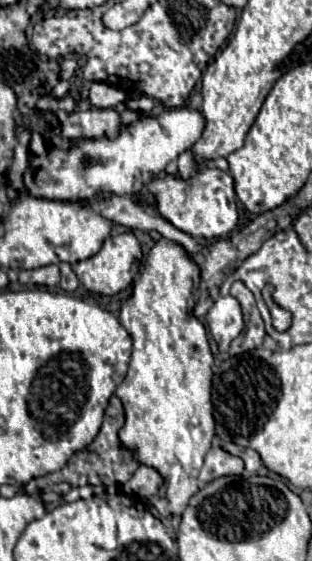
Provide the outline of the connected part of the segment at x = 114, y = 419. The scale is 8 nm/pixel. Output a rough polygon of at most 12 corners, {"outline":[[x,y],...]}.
{"outline":[[113,395],[99,435],[56,472],[71,487],[125,483],[137,469],[121,449]]}

